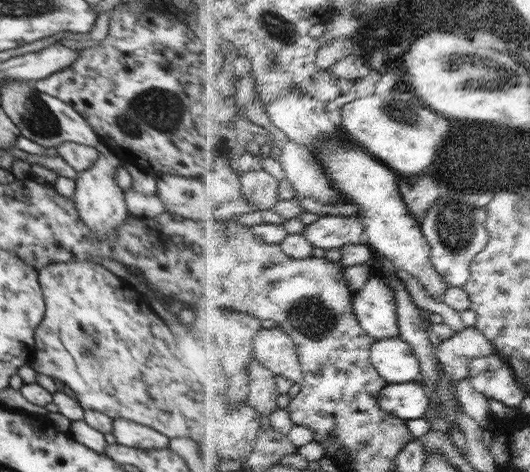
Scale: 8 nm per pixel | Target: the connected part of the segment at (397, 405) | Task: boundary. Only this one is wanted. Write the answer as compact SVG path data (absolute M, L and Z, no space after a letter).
M420 382L390 383L380 395L380 403L395 416L420 419L430 409L430 394Z

